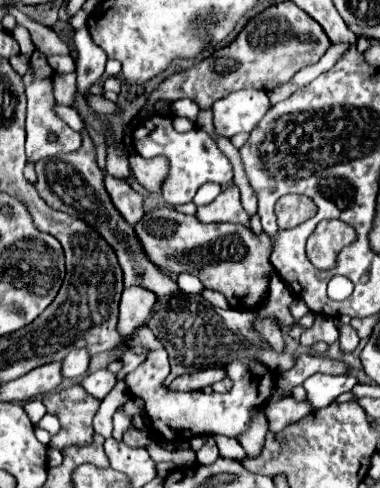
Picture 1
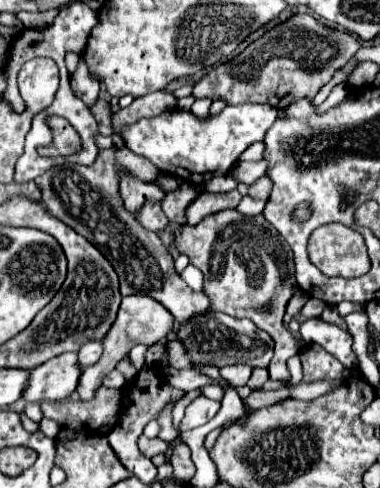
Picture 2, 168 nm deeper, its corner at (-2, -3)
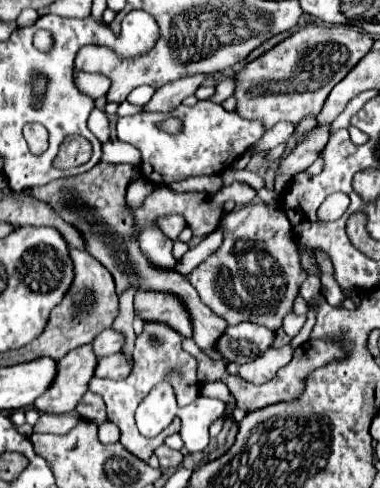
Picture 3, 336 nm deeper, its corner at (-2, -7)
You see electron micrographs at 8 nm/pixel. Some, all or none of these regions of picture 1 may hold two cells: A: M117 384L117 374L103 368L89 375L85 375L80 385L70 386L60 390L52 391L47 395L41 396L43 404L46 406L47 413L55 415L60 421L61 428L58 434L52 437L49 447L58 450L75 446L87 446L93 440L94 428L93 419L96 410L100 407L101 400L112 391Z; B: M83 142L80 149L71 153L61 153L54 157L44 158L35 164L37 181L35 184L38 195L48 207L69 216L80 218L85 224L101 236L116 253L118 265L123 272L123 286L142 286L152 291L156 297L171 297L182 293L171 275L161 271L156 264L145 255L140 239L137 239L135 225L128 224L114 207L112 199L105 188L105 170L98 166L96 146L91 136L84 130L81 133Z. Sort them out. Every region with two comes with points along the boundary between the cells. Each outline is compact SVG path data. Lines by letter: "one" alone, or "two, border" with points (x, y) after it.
A: two, border (80, 384), (89, 394), (100, 401)
B: one

